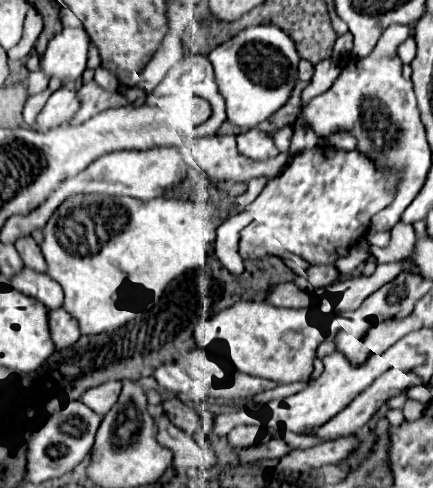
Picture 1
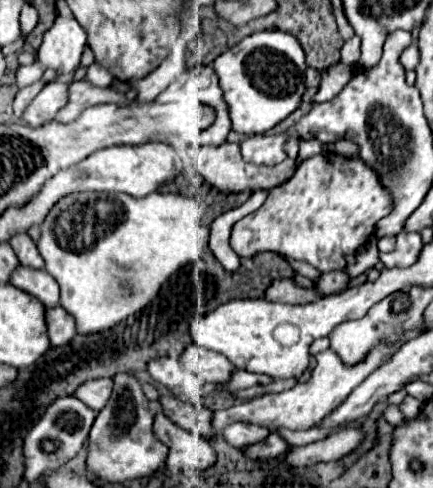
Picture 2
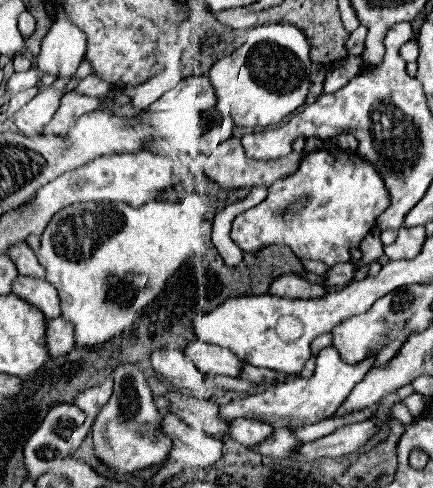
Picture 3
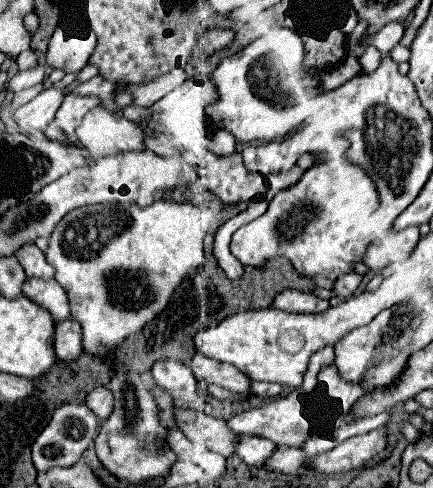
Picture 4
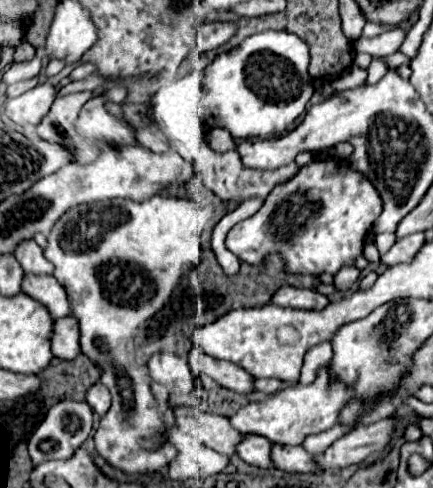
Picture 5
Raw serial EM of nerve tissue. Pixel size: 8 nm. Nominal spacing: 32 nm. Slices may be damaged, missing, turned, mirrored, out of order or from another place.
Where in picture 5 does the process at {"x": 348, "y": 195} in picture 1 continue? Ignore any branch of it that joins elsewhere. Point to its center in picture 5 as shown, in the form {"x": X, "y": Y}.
{"x": 317, "y": 222}

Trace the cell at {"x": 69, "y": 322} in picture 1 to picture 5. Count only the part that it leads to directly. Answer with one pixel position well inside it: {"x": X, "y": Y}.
{"x": 65, "y": 344}

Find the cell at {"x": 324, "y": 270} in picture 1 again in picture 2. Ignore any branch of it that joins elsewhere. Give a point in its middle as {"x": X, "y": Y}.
{"x": 330, "y": 283}

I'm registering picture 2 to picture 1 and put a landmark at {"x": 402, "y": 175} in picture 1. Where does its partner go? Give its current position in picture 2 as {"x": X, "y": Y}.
{"x": 408, "y": 181}

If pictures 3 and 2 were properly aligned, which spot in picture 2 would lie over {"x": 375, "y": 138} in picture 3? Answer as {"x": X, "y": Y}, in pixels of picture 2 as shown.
{"x": 372, "y": 145}

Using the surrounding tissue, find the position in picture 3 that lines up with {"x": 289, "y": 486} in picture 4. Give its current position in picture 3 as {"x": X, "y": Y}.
{"x": 288, "y": 473}

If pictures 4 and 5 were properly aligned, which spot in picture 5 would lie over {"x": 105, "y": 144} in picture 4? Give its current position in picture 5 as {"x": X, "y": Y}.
{"x": 101, "y": 138}

